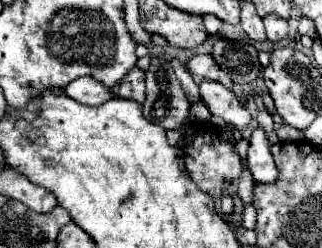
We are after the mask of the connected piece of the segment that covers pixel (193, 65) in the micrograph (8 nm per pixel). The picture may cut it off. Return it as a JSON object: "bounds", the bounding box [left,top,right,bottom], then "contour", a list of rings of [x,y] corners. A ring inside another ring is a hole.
{"bounds":[186,55,232,89],"contour":[[[192,55],[192,57],[188,59],[186,67],[188,67],[188,71],[190,71],[192,75],[198,75],[198,77],[204,77],[204,79],[210,79],[210,81],[218,81],[218,83],[222,83],[224,87],[232,89],[232,79],[230,79],[230,75],[226,75],[226,73],[214,63],[214,59],[212,59],[210,55]]]}

